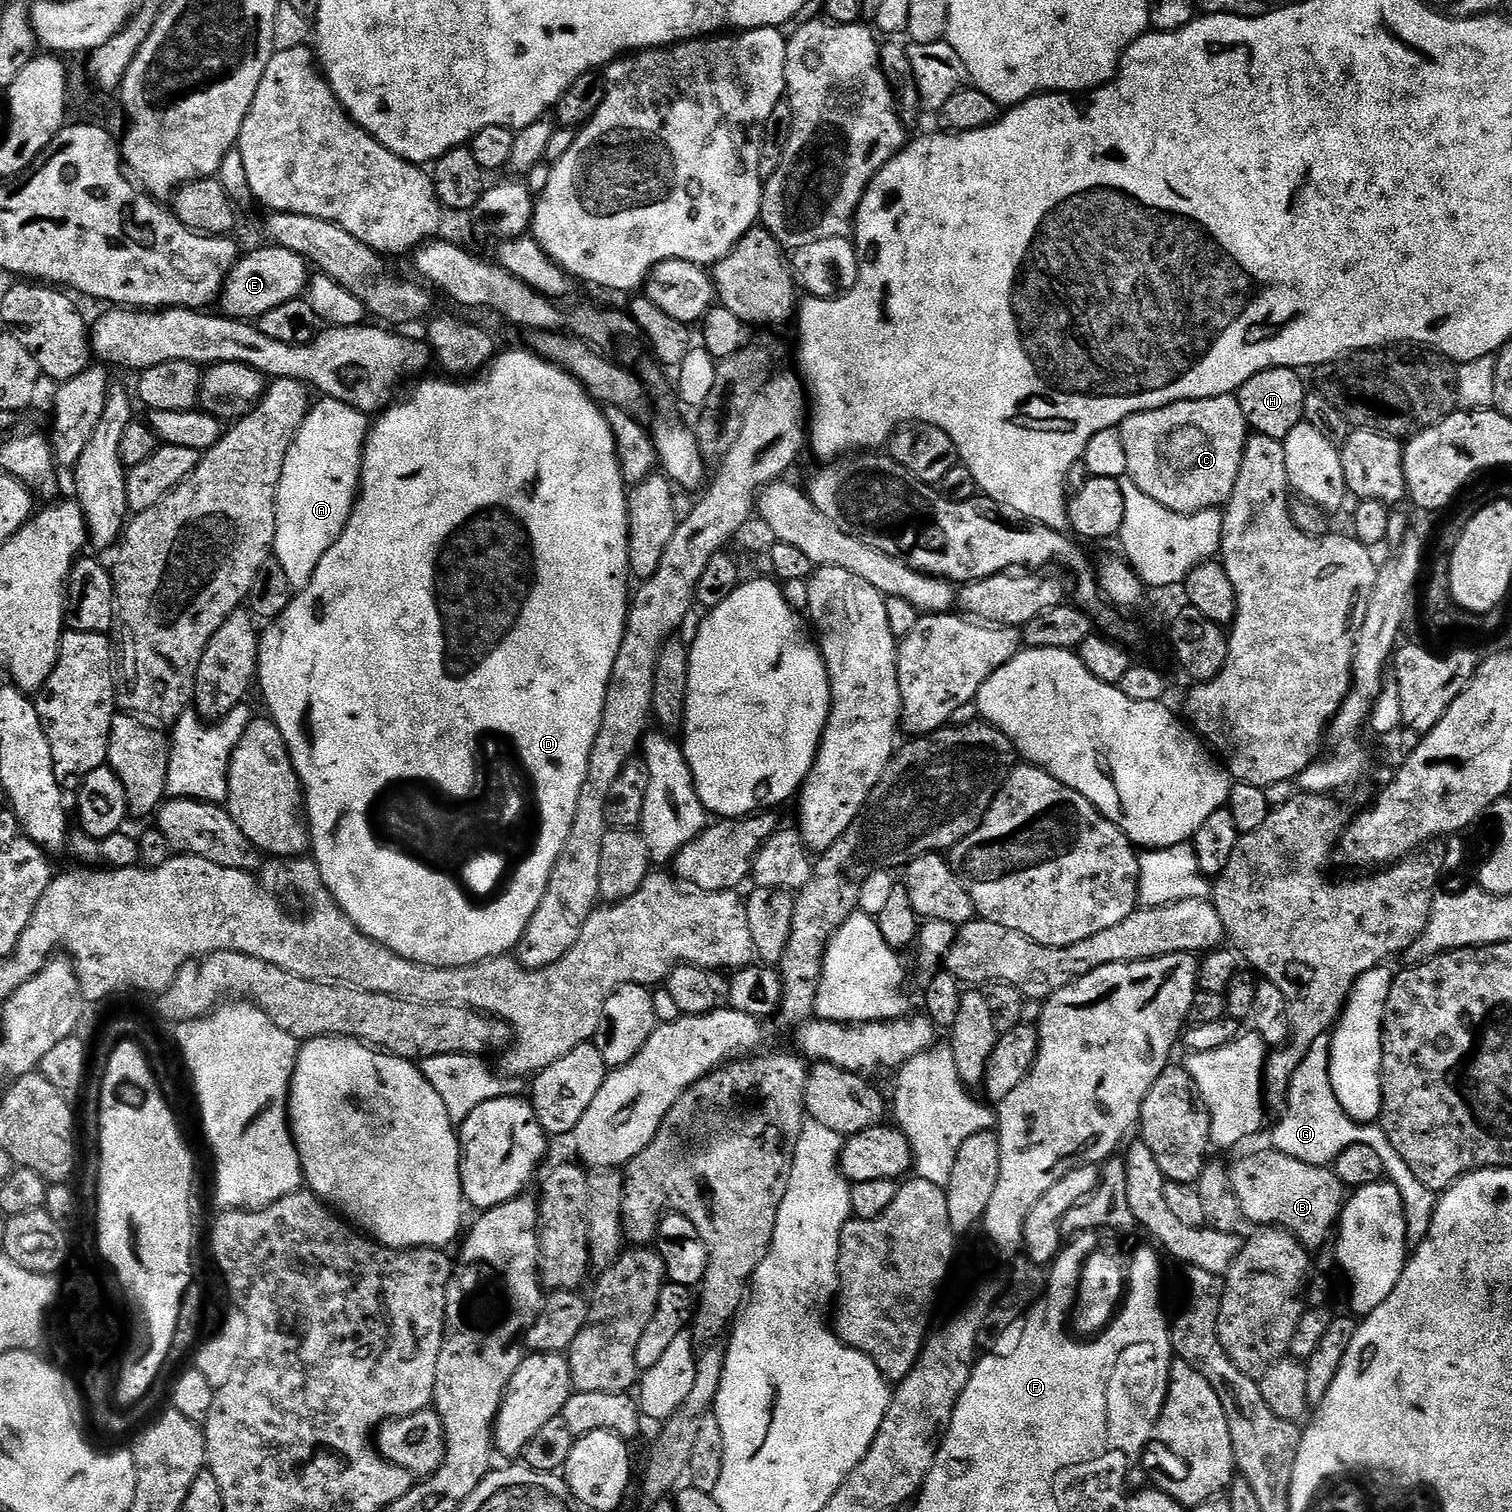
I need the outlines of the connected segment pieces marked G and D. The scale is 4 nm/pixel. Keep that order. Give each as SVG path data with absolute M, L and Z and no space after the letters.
M1331 1035L1314 1038L1306 1058L1302 1058L1298 1070L1294 1070L1288 1091L1288 1106L1277 1119L1281 1120L1272 1132L1271 1147L1275 1151L1314 1166L1335 1165L1342 1150L1350 1150L1350 1146L1365 1144L1383 1149L1386 1144L1383 1128L1375 1123L1359 1124L1346 1114L1346 1110L1342 1110L1342 1102L1338 1102L1338 1094L1334 1094L1334 1086L1330 1082L1331 1049Z
M521 347L521 348L522 348L522 349L520 349L520 348L516 348L516 349L514 349L514 350L513 350L513 352L504 352L504 351L501 351L501 352L500 352L500 353L499 353L499 355L497 355L497 356L496 356L496 357L495 357L495 359L493 359L493 361L492 361L492 363L491 363L491 364L489 364L489 365L488 365L488 367L487 367L487 369L486 369L486 370L484 370L484 371L481 371L481 372L480 372L480 373L479 373L479 375L477 375L477 376L476 376L476 377L475 377L475 378L468 378L468 379L465 379L465 380L464 380L464 381L463 381L463 382L461 382L461 381L460 381L460 380L459 380L459 379L456 379L456 378L444 378L444 379L448 379L448 380L424 380L424 379L421 379L421 380L420 380L420 381L419 381L419 382L416 382L416 383L420 383L420 382L421 382L421 384L416 384L416 385L414 385L414 386L413 386L413 388L412 388L412 389L410 389L410 390L409 390L409 392L408 392L408 397L406 397L406 398L405 398L405 400L404 400L404 401L402 401L402 402L401 402L401 404L399 404L399 402L396 402L396 403L393 403L393 404L392 404L392 405L391 405L391 406L389 406L389 407L387 407L387 408L385 408L385 409L383 409L383 411L381 411L381 412L380 412L380 413L379 413L379 415L377 415L377 416L376 416L376 417L375 417L375 420L374 420L374 423L373 423L373 424L372 424L372 425L371 425L371 427L369 427L369 429L368 429L368 438L367 438L367 440L365 440L365 442L364 442L364 457L363 457L363 458L362 458L362 462L361 462L361 463L360 463L360 491L359 491L359 493L358 493L358 499L357 499L357 502L356 502L356 505L355 505L355 506L354 506L354 507L353 507L353 508L352 508L352 517L350 517L350 518L349 518L349 520L348 520L348 525L346 525L346 526L345 526L345 527L344 527L344 529L343 529L343 530L342 530L342 534L341 534L341 535L340 535L340 537L339 537L339 538L338 538L338 542L334 542L334 546L330 546L330 550L326 550L326 554L325 554L325 555L324 555L324 557L323 557L323 558L322 558L322 562L318 562L318 566L317 566L317 567L316 567L316 569L315 569L315 570L314 570L314 574L313 574L313 575L312 575L312 577L311 577L311 578L310 578L310 582L309 582L309 583L308 583L308 585L306 585L306 586L305 586L305 587L304 587L304 588L301 588L301 589L299 589L299 591L297 591L297 592L296 592L296 593L295 593L295 595L293 595L293 598L292 598L292 601L290 601L290 603L288 603L288 609L286 609L286 610L285 610L285 611L284 611L284 613L282 613L282 615L281 615L281 616L277 616L277 617L276 617L276 619L275 619L275 621L274 621L274 623L273 623L273 624L272 624L272 625L271 625L271 626L268 626L268 627L265 627L265 628L268 628L268 629L266 629L266 630L265 630L265 629L263 629L263 632L262 632L262 635L261 635L261 638L260 638L260 660L259 660L259 661L258 661L258 663L256 663L256 680L257 680L257 681L258 681L258 692L259 692L259 688L260 688L260 692L261 692L261 694L262 694L262 695L264 695L264 700L265 700L265 702L266 702L266 703L268 703L268 712L267 712L267 715L268 715L268 716L269 716L269 717L270 717L270 719L271 719L271 720L272 720L272 721L274 721L274 723L276 723L276 725L277 725L277 726L278 726L278 730L282 730L282 738L283 738L283 739L284 739L284 741L285 741L285 742L286 742L286 746L287 746L287 747L288 747L288 753L289 753L289 754L290 754L290 758L291 758L291 759L292 759L292 765L293 765L293 766L294 766L294 770L295 770L295 771L296 771L296 773L297 773L297 774L298 774L298 778L299 778L299 779L300 779L300 785L302 785L302 786L303 786L303 787L304 787L304 795L305 795L305 797L306 797L306 824L307 824L307 827L308 827L308 828L309 828L309 829L310 829L310 852L311 852L311 855L312 855L312 856L313 856L313 857L314 857L314 859L315 859L315 861L316 861L316 869L318 869L318 870L319 870L319 872L320 872L320 877L321 877L321 878L322 878L322 882L323 882L323 883L324 883L324 884L325 884L325 885L326 885L326 886L327 886L327 887L328 887L328 892L329 892L329 893L330 893L330 895L332 895L332 897L334 897L334 898L335 898L335 899L336 899L336 905L337 905L337 906L338 906L338 907L340 907L340 909L341 909L341 910L342 910L342 911L344 911L344 913L346 913L346 915L348 915L348 917L349 917L349 918L350 918L350 922L354 922L354 926L355 926L355 927L356 927L356 928L357 928L357 929L358 929L358 931L359 931L359 932L360 932L360 933L361 933L361 934L363 934L363 935L364 935L364 936L369 936L369 937L370 937L370 939L371 939L371 940L373 940L373 941L374 941L374 942L378 942L378 943L379 943L379 944L381 944L381 945L382 945L382 946L386 946L386 947L387 947L387 948L388 948L388 949L390 949L390 950L391 950L391 952L393 952L393 953L394 953L394 954L398 954L398 955L399 955L399 956L401 956L401 957L402 957L402 958L406 958L406 959L407 959L407 960L413 960L413 961L414 961L414 962L418 962L418 963L419 963L419 964L428 964L428 965L430 965L430 966L431 966L431 967L432 967L432 968L469 968L469 966L470 966L470 965L471 965L471 964L480 964L480 963L481 963L481 962L482 962L482 961L483 961L483 960L492 960L492 959L494 959L494 958L495 958L495 956L503 956L503 955L505 955L505 954L508 954L508 953L511 953L511 952L512 952L512 951L513 951L513 949L515 949L515 948L516 948L516 947L517 947L517 945L519 945L519 943L520 943L520 939L521 939L521 938L522 938L522 934L523 934L523 933L524 933L524 931L525 931L525 930L526 930L526 926L527 926L527 925L528 925L528 923L529 923L529 922L530 922L530 918L531 918L531 917L532 917L532 915L533 915L533 914L534 914L534 910L538 910L538 906L539 906L539 905L540 905L540 903L541 903L541 902L542 902L542 898L543 898L543 897L544 897L544 895L545 895L545 894L546 894L546 890L547 890L547 889L548 889L548 883L549 883L549 882L550 882L550 874L551 874L551 873L552 873L552 871L553 871L553 870L554 870L554 866L555 866L555 865L556 865L556 863L557 863L557 862L558 862L558 858L559 858L559 857L560 857L560 855L561 855L561 854L562 854L562 850L563 850L563 849L564 849L564 847L565 847L565 846L566 846L566 838L570 838L570 826L574 826L574 810L578 810L578 794L582 794L582 782L586 782L586 770L587 770L587 769L588 769L588 767L589 767L589 766L590 766L590 750L594 750L594 738L598 738L598 726L602 726L602 710L603 710L603 709L604 709L604 703L605 703L605 702L606 702L606 690L607 690L607 689L608 689L608 683L609 683L609 682L610 682L610 674L611 674L611 673L612 673L612 671L613 671L613 670L614 670L614 658L618 658L618 646L622 646L622 638L623 638L623 637L624 637L624 627L625 627L625 626L626 626L626 622L627 622L627 621L628 621L628 605L629 605L629 603L630 603L630 588L629 588L629 592L628 592L628 580L629 580L629 581L630 581L630 573L629 573L629 570L628 570L628 494L627 494L627 491L626 491L626 485L625 485L625 483L624 483L624 475L623 475L623 474L622 474L622 470L621 470L621 469L620 469L620 460L619 460L619 459L618 459L618 458L617 458L617 457L616 457L616 443L615 443L615 442L614 442L614 440L613 440L613 434L612 434L612 431L611 431L611 430L610 430L610 426L609 426L609 425L608 425L608 418L607 418L607 415L605 415L605 413L604 413L604 412L603 412L603 411L602 411L602 408L601 408L601 405L599 405L599 404L597 404L597 403L596 403L596 401L595 401L595 400L593 400L593 399L592 399L592 397L591 397L591 396L589 396L589 394L588 394L588 391L587 391L587 390L586 390L586 389L585 389L585 388L584 388L584 387L583 387L583 386L582 386L582 385L580 385L580 383L579 383L579 382L578 382L578 381L577 381L577 380L576 380L576 379L575 379L575 378L574 378L574 377L573 377L573 376L572 376L572 375L571 375L571 374L570 374L570 373L569 373L569 372L563 372L563 371L562 371L562 370L561 370L561 369L560 369L560 367L558 367L558 366L557 366L557 365L556 365L556 364L552 364L552 363L550 363L550 362L549 362L549 360L543 360L543 359L541 359L541 357L540 357L540 356L537 356L537 355L536 355L536 354L535 354L535 353L534 353L534 352L532 352L532 351L530 351L530 350L525 350L525 349L524 349L524 348L523 348L523 347Z

